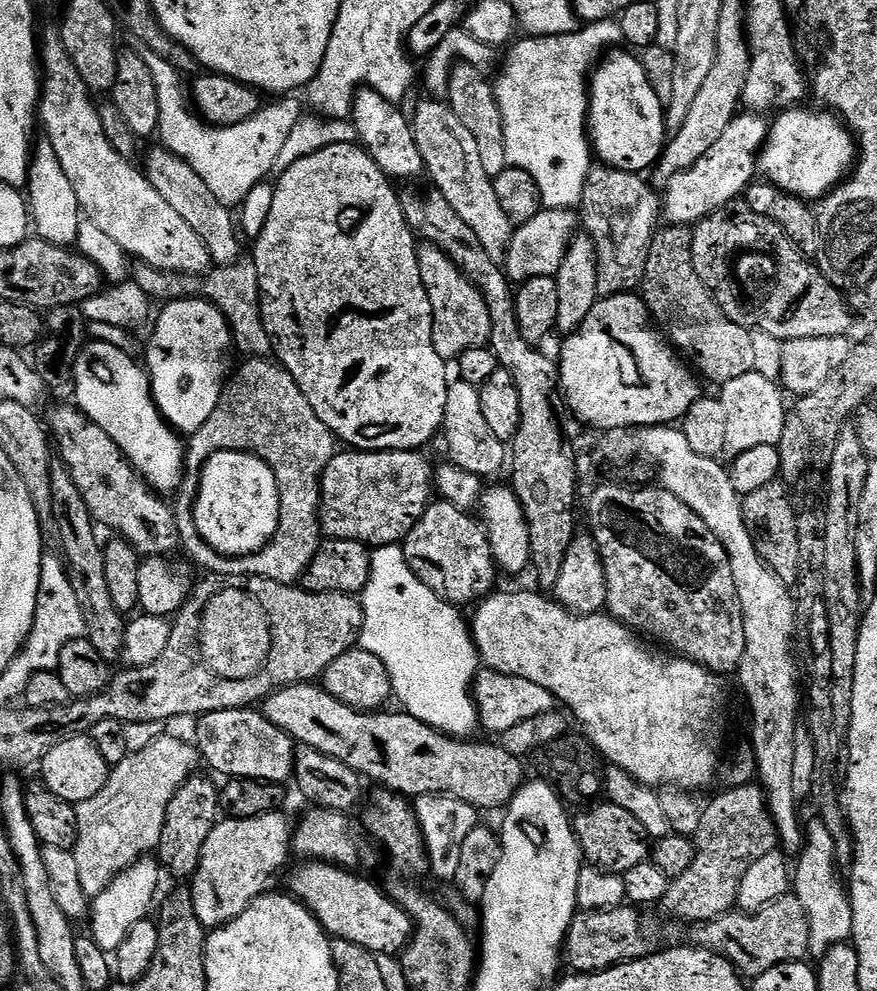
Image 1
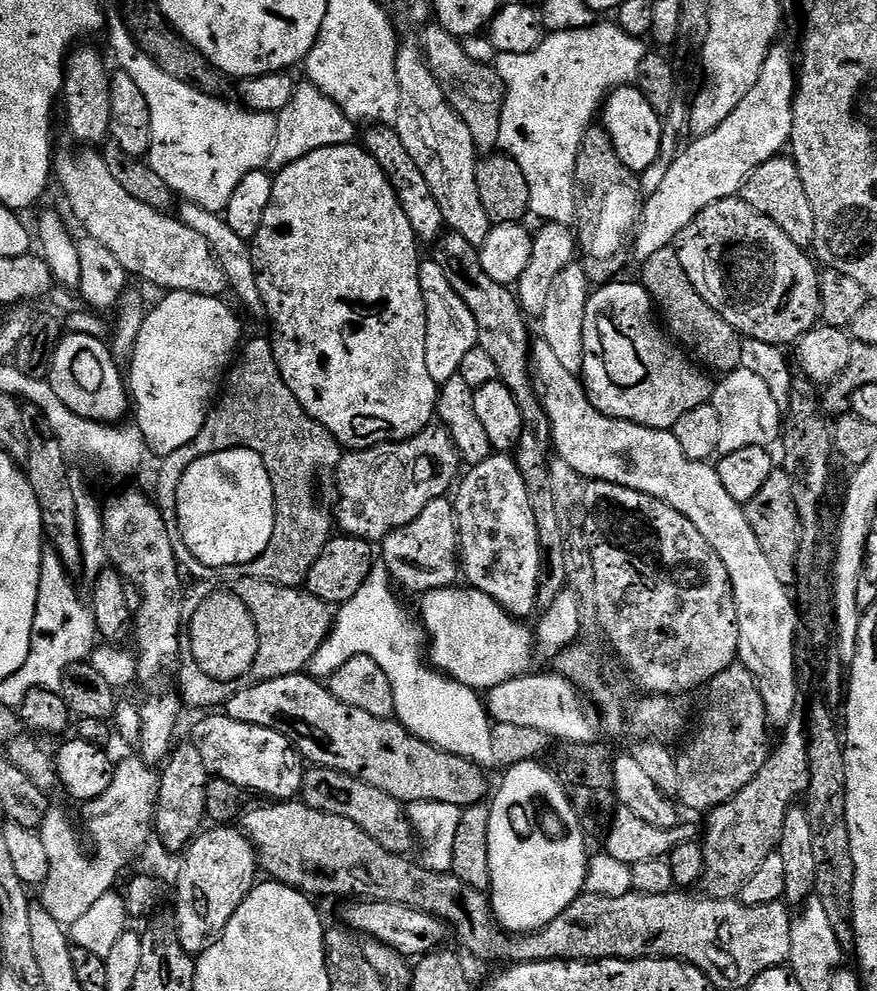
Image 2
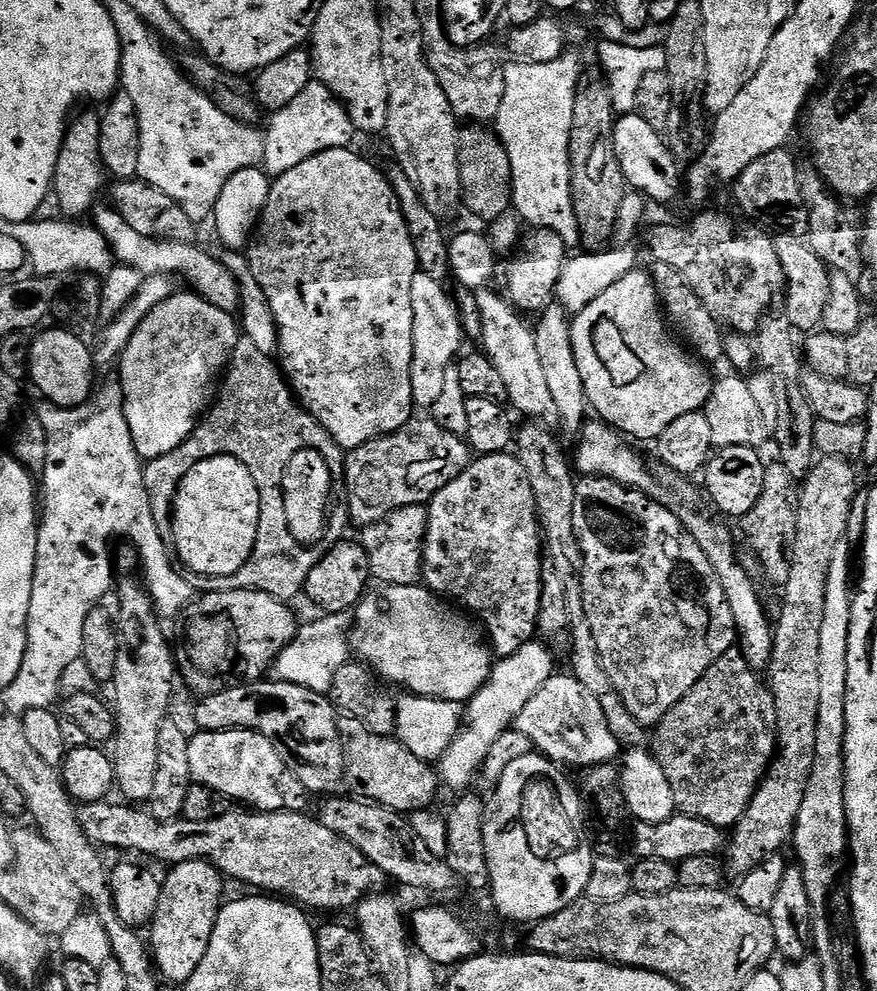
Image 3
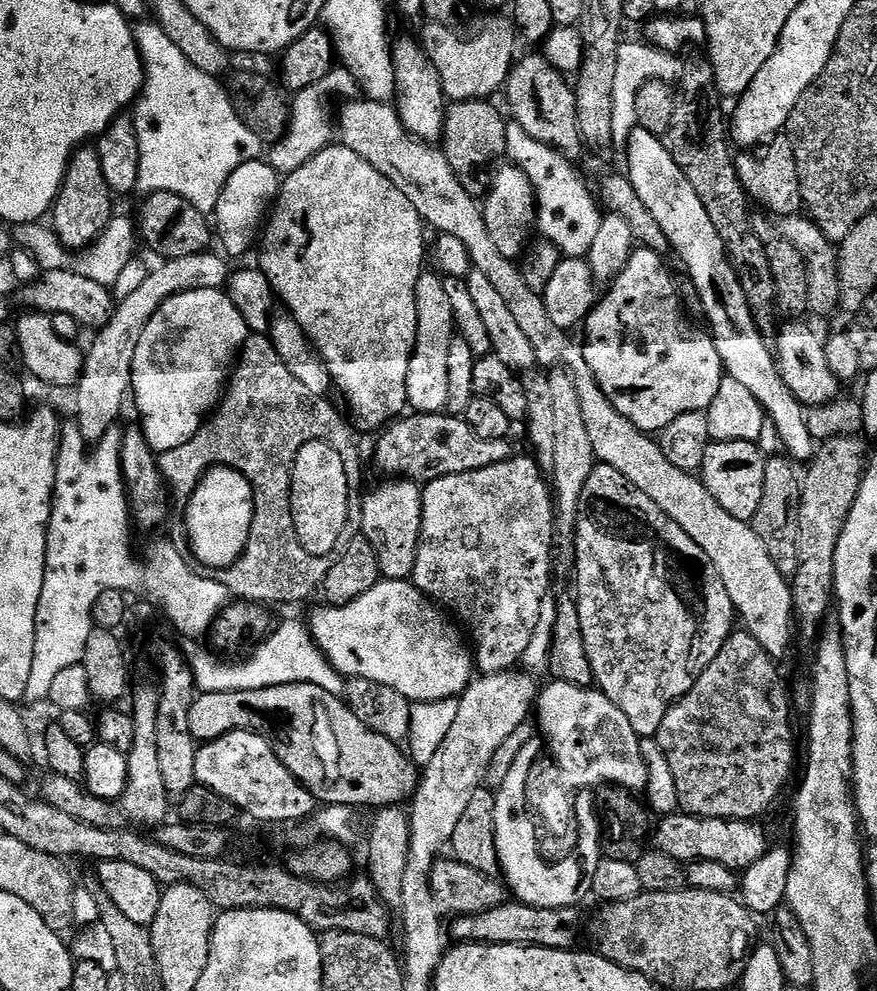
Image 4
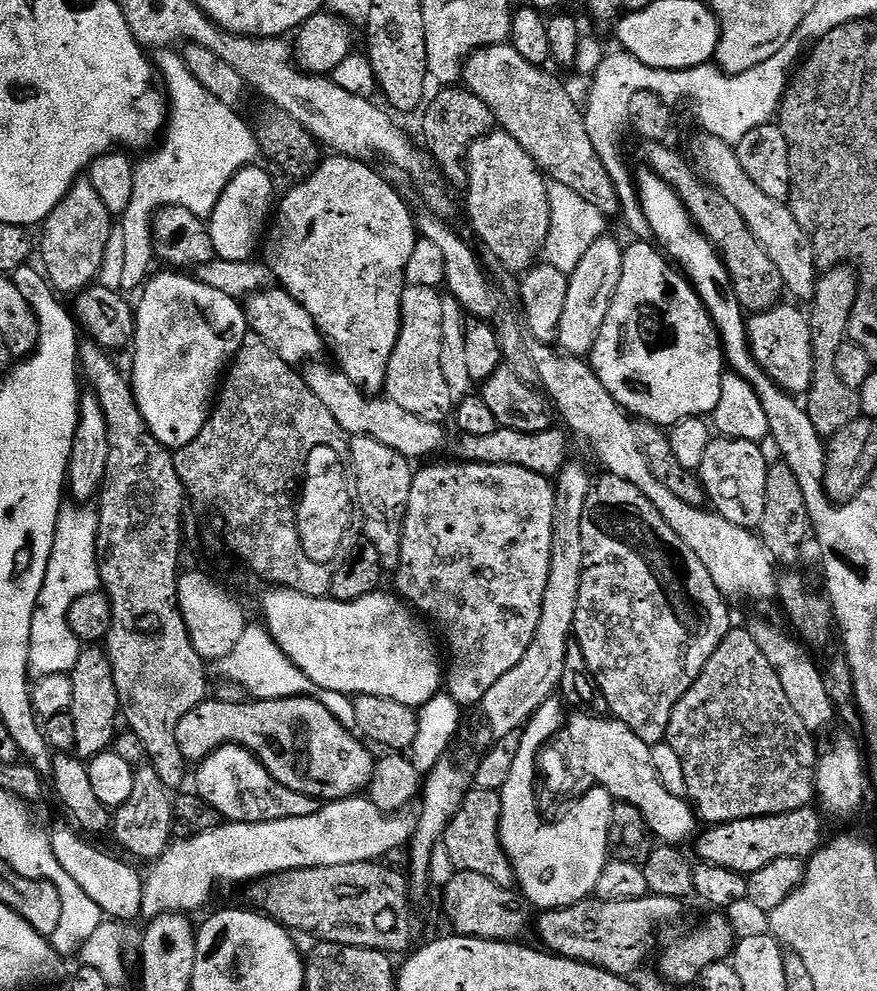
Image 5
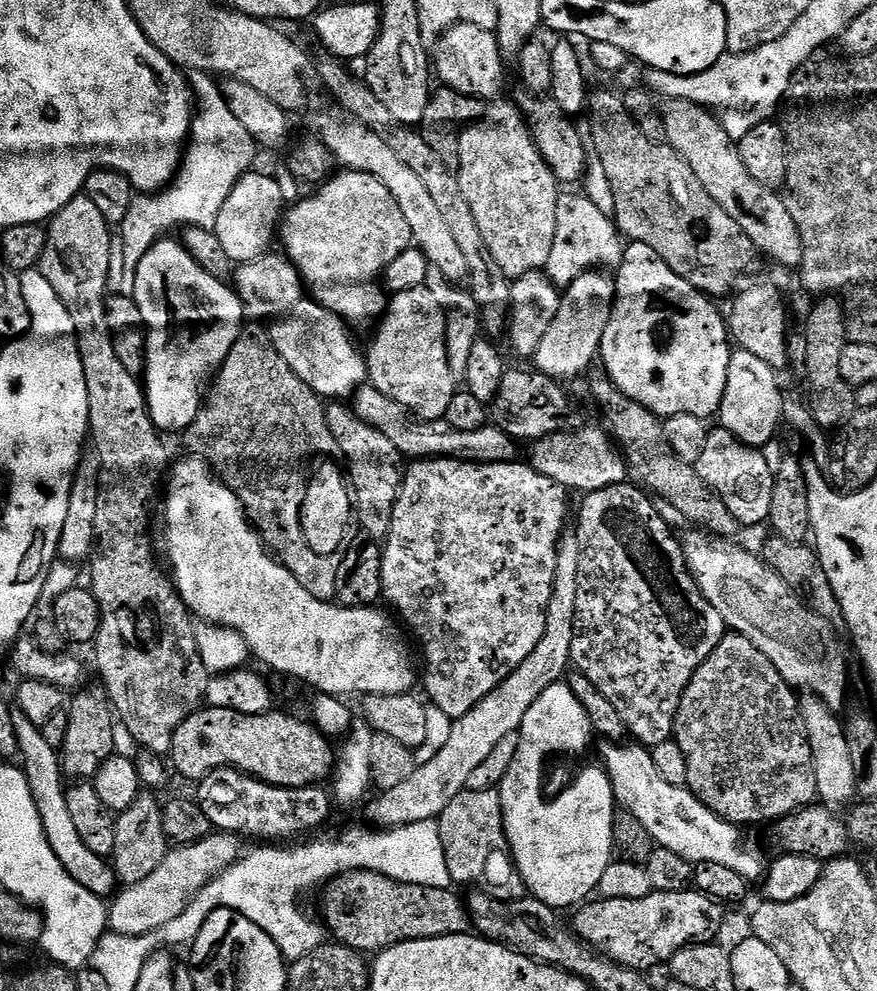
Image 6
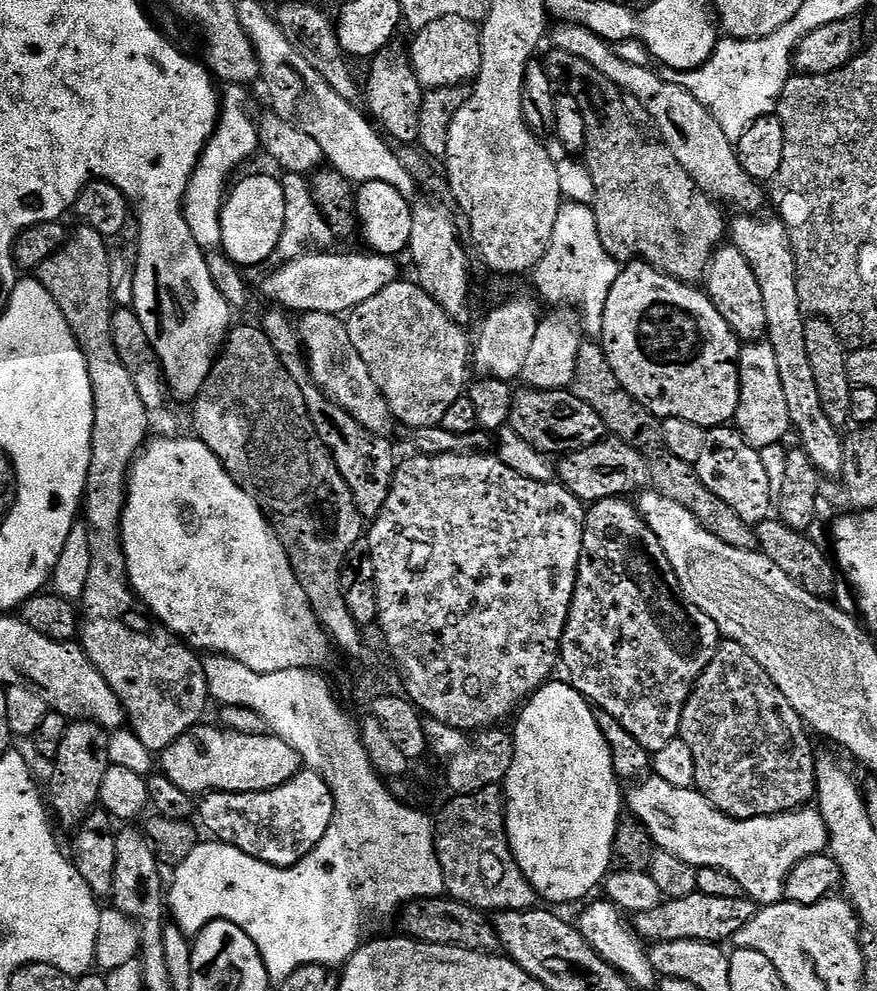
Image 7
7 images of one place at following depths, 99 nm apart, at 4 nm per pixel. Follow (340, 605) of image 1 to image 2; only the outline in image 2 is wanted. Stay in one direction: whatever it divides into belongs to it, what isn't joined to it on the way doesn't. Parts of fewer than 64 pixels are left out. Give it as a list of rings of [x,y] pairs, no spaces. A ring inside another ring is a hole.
[[[243,578],[234,586],[258,626],[258,636],[264,636],[264,648],[258,648],[258,658],[252,667],[251,679],[257,681],[260,676],[269,676],[273,680],[303,673],[319,647],[328,641],[328,636],[332,633],[333,605],[299,587],[284,588],[254,578]]]

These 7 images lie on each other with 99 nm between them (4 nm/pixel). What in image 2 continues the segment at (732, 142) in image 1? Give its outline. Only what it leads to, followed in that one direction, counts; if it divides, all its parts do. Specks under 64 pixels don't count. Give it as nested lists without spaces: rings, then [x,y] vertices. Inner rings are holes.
[[[773,46],[762,66],[762,74],[758,74],[758,82],[754,82],[750,94],[738,102],[734,114],[730,114],[718,130],[695,137],[693,144],[677,155],[662,187],[643,201],[642,219],[634,232],[637,261],[649,260],[658,250],[673,247],[678,234],[682,234],[706,206],[737,195],[762,162],[773,160],[785,151],[792,138],[792,99],[796,97],[797,79],[793,53],[791,56],[786,49]]]

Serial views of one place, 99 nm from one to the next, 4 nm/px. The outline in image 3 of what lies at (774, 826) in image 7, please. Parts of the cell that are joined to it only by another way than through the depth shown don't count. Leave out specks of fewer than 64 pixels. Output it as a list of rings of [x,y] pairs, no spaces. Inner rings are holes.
[[[556,674],[525,706],[515,727],[528,735],[543,755],[557,762],[577,764],[580,770],[593,768],[595,764],[611,764],[616,758],[612,756],[621,755],[622,743],[599,698],[572,674]]]

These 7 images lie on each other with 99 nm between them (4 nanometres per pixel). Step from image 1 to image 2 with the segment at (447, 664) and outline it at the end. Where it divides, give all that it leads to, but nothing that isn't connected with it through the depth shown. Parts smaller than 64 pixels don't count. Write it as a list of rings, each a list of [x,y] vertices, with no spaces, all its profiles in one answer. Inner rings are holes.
[[[373,567],[362,590],[358,590],[358,594],[354,594],[354,598],[339,605],[334,616],[332,633],[311,660],[308,667],[309,673],[315,679],[327,680],[339,668],[346,666],[346,662],[350,662],[350,658],[355,656],[374,658],[374,662],[378,662],[378,666],[382,666],[382,674],[386,674],[386,678],[390,678],[390,686],[394,690],[395,710],[393,715],[408,732],[414,733],[420,740],[434,745],[444,752],[454,753],[458,757],[474,761],[485,772],[497,769],[495,733],[485,701],[477,689],[467,688],[464,683],[458,683],[453,678],[437,672],[426,663],[426,640],[422,635],[421,625],[413,617],[413,621],[408,617],[407,610],[400,605],[400,600],[392,593],[392,588],[394,589],[394,581],[388,575],[387,568]]]

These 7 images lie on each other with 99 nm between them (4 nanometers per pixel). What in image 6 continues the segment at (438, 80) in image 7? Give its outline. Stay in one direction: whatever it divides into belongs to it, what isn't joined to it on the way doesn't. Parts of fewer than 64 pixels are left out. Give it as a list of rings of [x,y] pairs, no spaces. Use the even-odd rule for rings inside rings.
[[[456,24],[446,29],[434,45],[434,76],[441,80],[439,83],[443,87],[464,95],[477,96],[484,102],[492,102],[501,95],[500,87],[504,84],[504,68],[500,60],[500,45],[493,33],[478,26]]]

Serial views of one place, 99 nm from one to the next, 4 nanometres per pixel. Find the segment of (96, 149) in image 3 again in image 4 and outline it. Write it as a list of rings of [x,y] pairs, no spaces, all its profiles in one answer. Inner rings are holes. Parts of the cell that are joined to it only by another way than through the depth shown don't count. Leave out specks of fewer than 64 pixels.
[[[95,147],[77,148],[68,160],[68,169],[60,193],[56,196],[56,202],[52,205],[50,213],[50,224],[57,238],[69,250],[85,250],[91,247],[106,231],[114,217],[112,200],[114,193],[108,189],[106,178],[102,175],[102,162]]]

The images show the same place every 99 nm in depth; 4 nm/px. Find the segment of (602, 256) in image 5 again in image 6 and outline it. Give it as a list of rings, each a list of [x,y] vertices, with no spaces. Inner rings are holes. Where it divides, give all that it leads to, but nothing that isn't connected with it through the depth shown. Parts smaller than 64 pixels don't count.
[[[593,270],[574,278],[574,282],[563,289],[558,314],[554,314],[550,330],[546,330],[532,357],[533,363],[536,363],[535,369],[552,379],[565,380],[564,378],[572,378],[584,371],[593,360],[595,362],[615,299],[616,285],[607,271]]]

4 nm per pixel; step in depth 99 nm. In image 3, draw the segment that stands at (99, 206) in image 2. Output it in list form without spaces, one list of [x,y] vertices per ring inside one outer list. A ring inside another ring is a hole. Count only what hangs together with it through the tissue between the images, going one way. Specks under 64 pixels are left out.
[[[103,206],[97,207],[94,212],[94,224],[100,229],[102,235],[109,241],[112,246],[112,250],[115,253],[115,259],[119,261],[121,265],[128,265],[130,267],[136,267],[147,275],[172,275],[185,280],[188,279],[191,286],[199,295],[209,300],[210,303],[220,307],[222,310],[228,313],[235,313],[241,306],[242,288],[238,283],[235,276],[233,276],[232,270],[229,265],[223,260],[215,260],[208,252],[203,252],[199,248],[196,242],[170,240],[170,239],[155,239],[150,236],[143,236],[134,230],[134,227],[130,226],[123,218],[123,214],[119,210],[113,210],[111,212],[108,208]]]

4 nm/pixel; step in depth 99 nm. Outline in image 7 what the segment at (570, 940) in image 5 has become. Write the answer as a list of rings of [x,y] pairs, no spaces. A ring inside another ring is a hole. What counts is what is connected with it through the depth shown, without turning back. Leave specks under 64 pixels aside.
[[[696,891],[677,900],[665,899],[652,910],[635,913],[634,931],[641,941],[649,945],[679,940],[704,940],[708,944],[723,945],[724,940],[735,938],[738,930],[742,930],[742,926],[746,926],[746,922],[750,922],[757,911],[756,901],[745,895],[740,898],[720,898]]]

